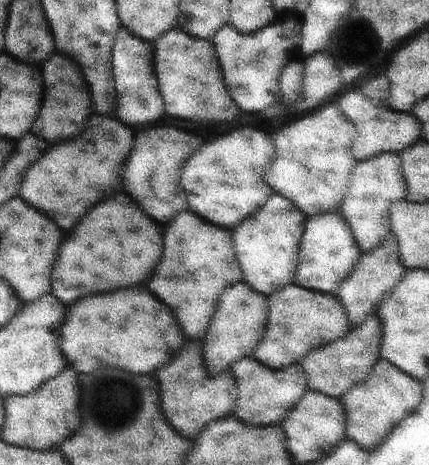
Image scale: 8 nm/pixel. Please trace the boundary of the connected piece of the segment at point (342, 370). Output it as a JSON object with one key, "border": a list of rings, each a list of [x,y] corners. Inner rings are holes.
{"border":[[[376,314],[369,323],[352,328],[351,333],[343,338],[312,350],[301,363],[307,375],[308,388],[340,399],[348,390],[372,375],[373,367],[383,358],[383,335],[384,320]]]}

